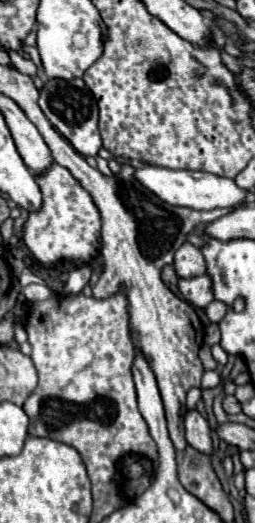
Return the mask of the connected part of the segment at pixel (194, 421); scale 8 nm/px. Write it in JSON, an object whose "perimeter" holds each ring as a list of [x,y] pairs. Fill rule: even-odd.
{"perimeter":[[[196,410],[188,412],[184,418],[184,426],[186,426],[188,444],[202,454],[212,454],[212,438],[210,438],[210,428],[206,418],[200,416]]]}

